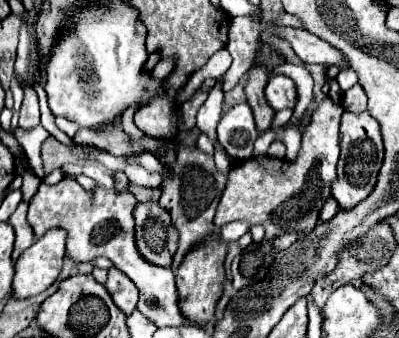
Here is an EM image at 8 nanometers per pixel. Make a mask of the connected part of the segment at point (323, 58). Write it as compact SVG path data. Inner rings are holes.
M278 28L276 30L282 38L286 38L298 58L306 64L322 64L322 66L340 66L348 68L350 62L348 58L334 46L330 46L326 40L300 30L300 28Z

